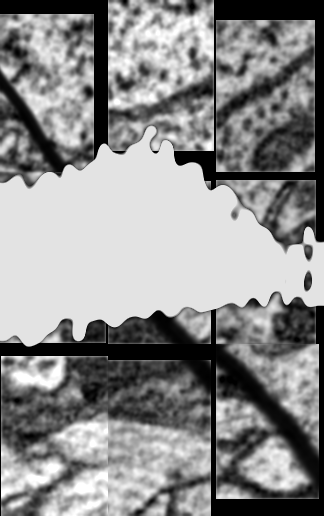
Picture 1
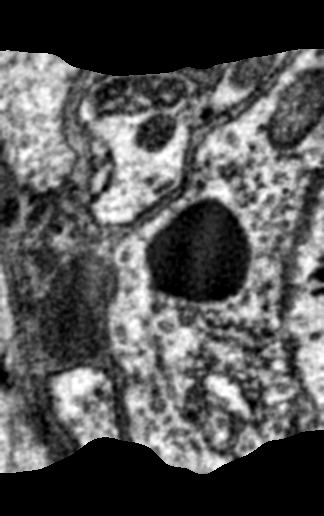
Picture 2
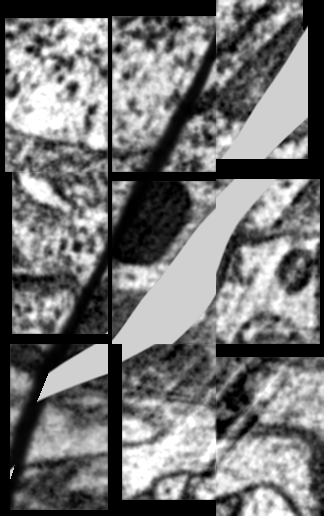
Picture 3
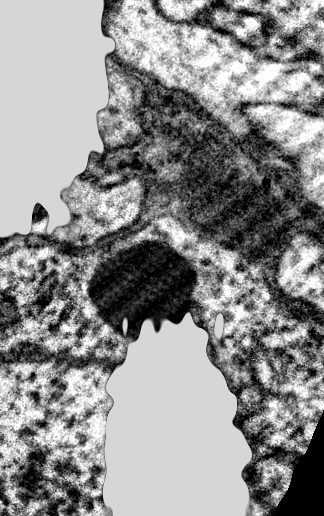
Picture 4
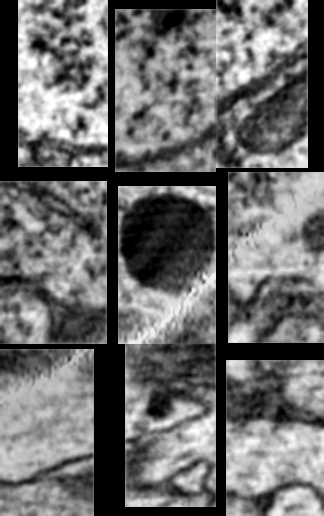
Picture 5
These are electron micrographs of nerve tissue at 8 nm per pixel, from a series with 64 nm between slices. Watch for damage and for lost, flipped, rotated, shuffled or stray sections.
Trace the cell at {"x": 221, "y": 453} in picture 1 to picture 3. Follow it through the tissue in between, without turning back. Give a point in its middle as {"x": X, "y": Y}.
{"x": 205, "y": 490}

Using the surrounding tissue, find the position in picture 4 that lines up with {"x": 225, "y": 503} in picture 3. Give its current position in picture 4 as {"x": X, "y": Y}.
{"x": 216, "y": 27}

